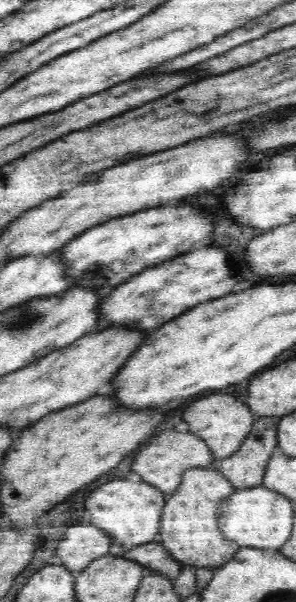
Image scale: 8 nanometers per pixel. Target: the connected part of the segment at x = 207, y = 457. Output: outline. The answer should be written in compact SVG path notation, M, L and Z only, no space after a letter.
M163 431L155 435L149 445L145 445L135 461L133 461L133 471L137 473L140 481L147 482L159 489L166 495L175 493L179 489L183 471L191 466L211 466L212 453L205 441L201 440L194 433L179 431Z

